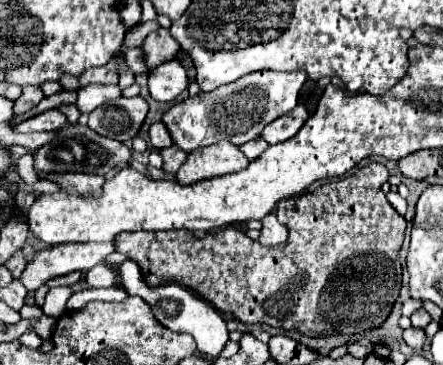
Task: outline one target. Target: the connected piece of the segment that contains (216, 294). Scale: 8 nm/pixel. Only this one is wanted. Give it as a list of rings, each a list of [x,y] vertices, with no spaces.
[[[373,162],[351,176],[283,200],[279,218],[287,226],[289,238],[279,246],[253,242],[241,228],[219,228],[217,234],[209,232],[201,240],[193,240],[193,232],[121,232],[113,242],[117,244],[117,252],[137,262],[145,284],[181,284],[211,302],[217,310],[233,314],[245,324],[265,322],[285,330],[301,330],[307,336],[357,334],[385,322],[401,288],[399,250],[405,234],[405,218],[395,212],[381,190],[387,178],[387,168]]]

